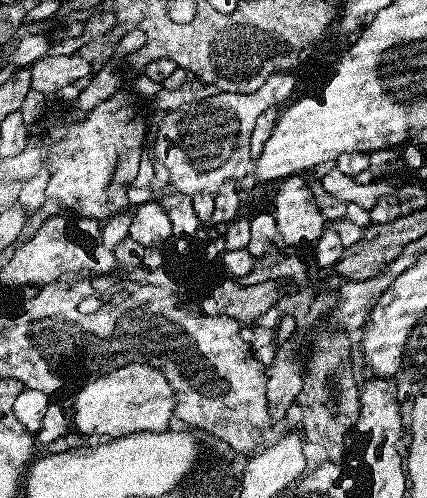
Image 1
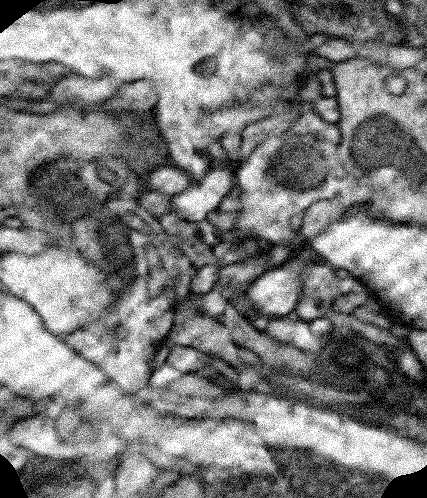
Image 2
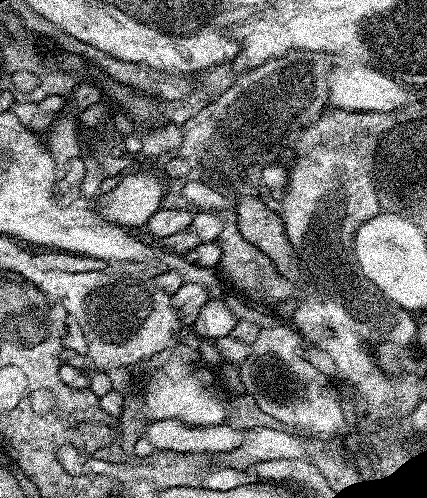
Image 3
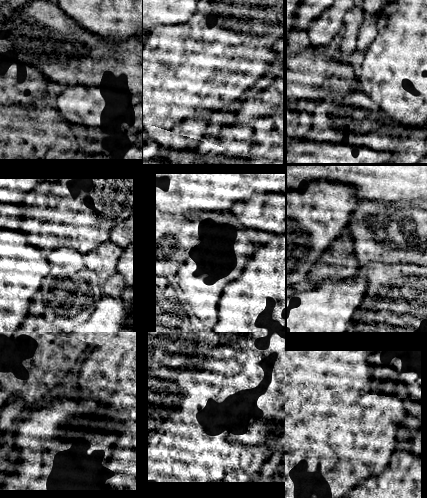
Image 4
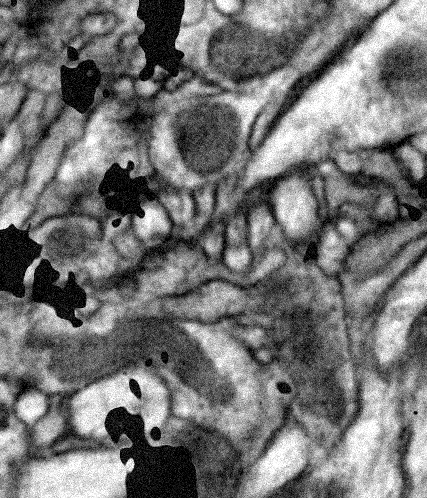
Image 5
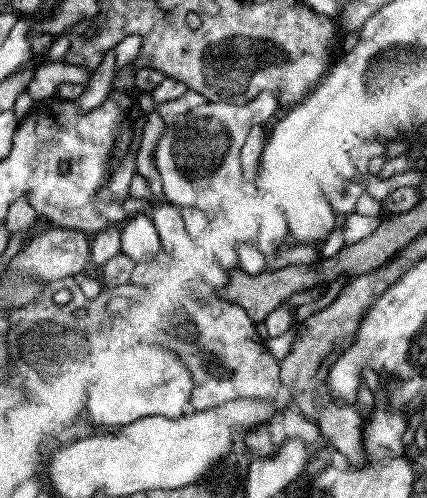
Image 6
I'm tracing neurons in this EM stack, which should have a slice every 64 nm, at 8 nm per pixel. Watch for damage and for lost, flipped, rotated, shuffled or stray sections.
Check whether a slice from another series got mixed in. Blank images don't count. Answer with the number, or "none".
4

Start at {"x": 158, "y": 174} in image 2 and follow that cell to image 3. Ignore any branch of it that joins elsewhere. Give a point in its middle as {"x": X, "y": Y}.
{"x": 231, "y": 350}

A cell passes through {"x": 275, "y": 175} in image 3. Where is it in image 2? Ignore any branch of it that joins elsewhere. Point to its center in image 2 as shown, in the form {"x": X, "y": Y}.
{"x": 185, "y": 360}

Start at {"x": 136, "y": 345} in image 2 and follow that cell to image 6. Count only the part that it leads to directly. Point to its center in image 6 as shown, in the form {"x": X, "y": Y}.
{"x": 49, "y": 356}

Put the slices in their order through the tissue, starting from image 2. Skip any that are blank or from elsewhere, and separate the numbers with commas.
2, 6, 1, 5, 3

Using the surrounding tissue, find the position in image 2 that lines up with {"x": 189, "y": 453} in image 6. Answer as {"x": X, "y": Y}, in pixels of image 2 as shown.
{"x": 24, "y": 361}

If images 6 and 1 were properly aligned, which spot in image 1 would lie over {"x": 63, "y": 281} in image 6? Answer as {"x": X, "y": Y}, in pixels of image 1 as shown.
{"x": 73, "y": 271}

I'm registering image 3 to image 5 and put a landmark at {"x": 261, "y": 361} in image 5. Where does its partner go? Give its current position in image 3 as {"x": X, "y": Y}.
{"x": 291, "y": 155}

